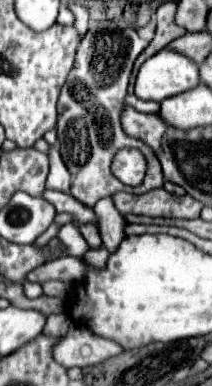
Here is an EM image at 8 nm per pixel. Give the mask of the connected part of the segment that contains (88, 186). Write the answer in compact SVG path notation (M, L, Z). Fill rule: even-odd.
M102 20L90 26L86 38L82 38L74 68L60 92L58 98L58 142L60 142L60 154L66 164L66 168L72 174L72 186L70 194L84 206L94 206L100 198L114 196L116 192L130 192L130 194L146 194L150 190L164 186L164 176L160 162L154 154L154 150L138 140L128 136L122 130L120 114L124 106L124 98L128 94L128 80L134 66L134 60L138 54L148 46L136 30L132 28L118 28L110 20ZM122 146L136 146L146 154L148 172L140 186L130 188L118 182L110 172L110 162Z

